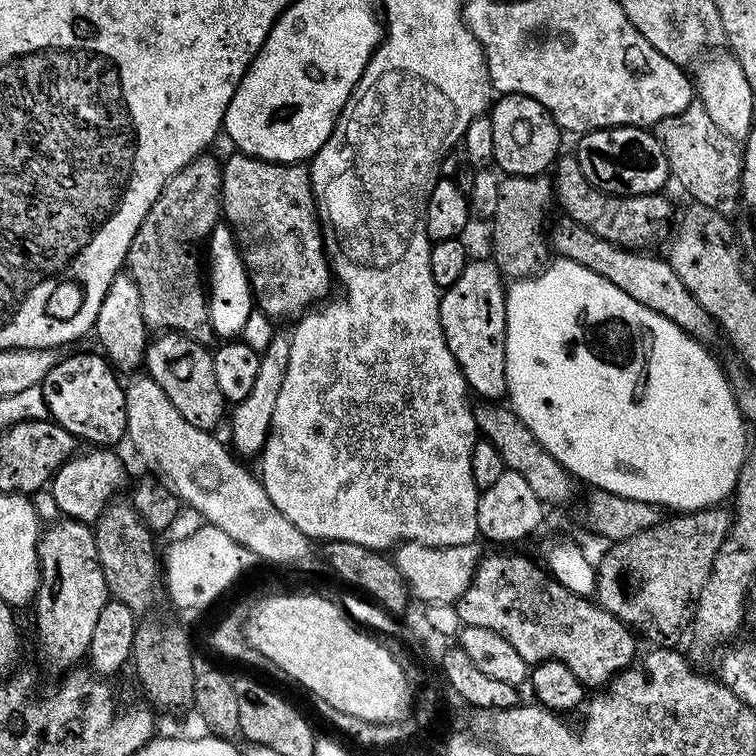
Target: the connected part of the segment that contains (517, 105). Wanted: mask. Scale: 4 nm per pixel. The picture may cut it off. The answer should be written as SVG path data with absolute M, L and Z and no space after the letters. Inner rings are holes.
M504 94L499 99L492 112L490 108L494 144L492 158L495 167L504 176L539 176L547 173L562 152L562 130L556 125L555 118L529 96Z

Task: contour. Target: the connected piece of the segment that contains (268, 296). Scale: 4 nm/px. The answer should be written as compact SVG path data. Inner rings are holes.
M238 151L231 155L228 161L223 161L220 174L222 216L232 230L248 271L255 307L276 322L299 318L315 305L312 304L315 300L323 301L323 296L334 286L309 169L303 163L272 164L268 160L255 160Z

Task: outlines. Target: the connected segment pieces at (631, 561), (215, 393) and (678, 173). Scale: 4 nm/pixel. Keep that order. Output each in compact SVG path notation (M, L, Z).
M717 506L703 508L698 512L682 512L661 518L650 530L642 530L634 534L634 538L617 540L600 564L595 565L596 590L595 603L607 610L615 618L627 624L637 637L649 640L652 646L676 646L684 627L694 620L694 605L700 596L702 586L714 566L714 558L718 550L722 550L722 542L726 542L728 531L732 525L732 514L727 507Z
M165 331L149 343L144 351L143 367L158 386L162 386L162 394L174 402L174 410L190 422L190 426L198 426L204 432L212 432L226 416L226 401L222 390L218 388L218 378L214 376L212 352L204 349L191 335L183 332Z
M693 102L682 114L674 114L670 118L662 118L654 126L658 142L662 142L662 150L666 150L666 158L670 162L672 176L694 199L701 209L717 213L725 218L741 207L740 179L742 178L742 155L737 141L731 140L714 121L706 114L704 105Z

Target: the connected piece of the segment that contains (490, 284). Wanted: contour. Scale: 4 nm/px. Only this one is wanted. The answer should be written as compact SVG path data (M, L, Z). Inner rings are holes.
M469 259L462 278L443 289L440 297L440 321L458 362L464 380L473 393L488 402L499 401L508 391L506 382L506 280L491 259Z

